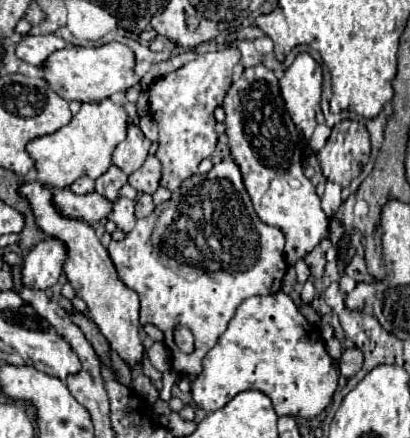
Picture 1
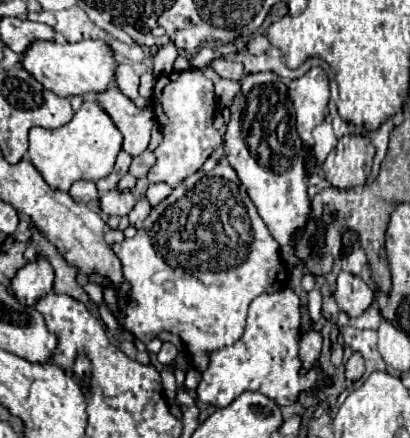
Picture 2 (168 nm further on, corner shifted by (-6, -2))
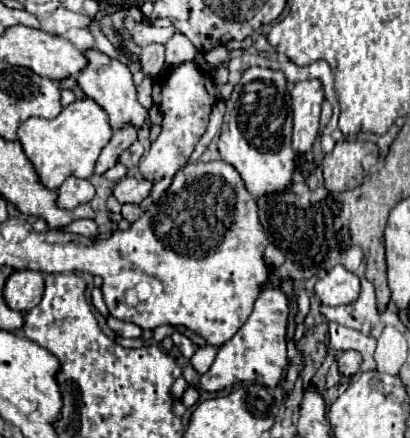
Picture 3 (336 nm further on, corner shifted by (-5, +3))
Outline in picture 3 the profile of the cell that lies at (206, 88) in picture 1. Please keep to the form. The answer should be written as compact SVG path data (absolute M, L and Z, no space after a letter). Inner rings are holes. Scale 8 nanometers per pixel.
M193 61L181 63L169 71L169 77L165 79L161 89L161 97L163 97L161 99L161 111L163 111L161 133L157 141L151 143L149 153L139 161L141 175L151 181L157 181L161 177L173 177L189 161L191 153L195 151L195 145L199 143L201 135L207 129L209 113L217 103L213 79L201 73Z

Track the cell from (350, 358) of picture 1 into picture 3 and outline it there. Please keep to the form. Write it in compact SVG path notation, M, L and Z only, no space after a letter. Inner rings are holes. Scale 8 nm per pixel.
M343 351L341 357L337 359L339 363L339 371L345 375L345 377L351 377L359 371L361 367L361 355L357 351Z

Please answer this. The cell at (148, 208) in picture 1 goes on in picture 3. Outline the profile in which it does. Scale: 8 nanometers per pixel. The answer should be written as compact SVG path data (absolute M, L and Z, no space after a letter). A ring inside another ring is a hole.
M127 203L127 205L123 205L123 209L121 209L121 215L123 215L123 219L127 219L129 223L135 223L139 217L141 217L141 207L139 205L131 205L131 203Z

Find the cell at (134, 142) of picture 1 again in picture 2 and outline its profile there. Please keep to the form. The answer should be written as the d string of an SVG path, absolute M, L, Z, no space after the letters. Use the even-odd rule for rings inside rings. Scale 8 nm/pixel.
M108 86L96 92L96 102L112 118L114 126L124 136L124 150L130 156L138 156L148 148L150 132L154 126L152 108L138 108L118 86Z

